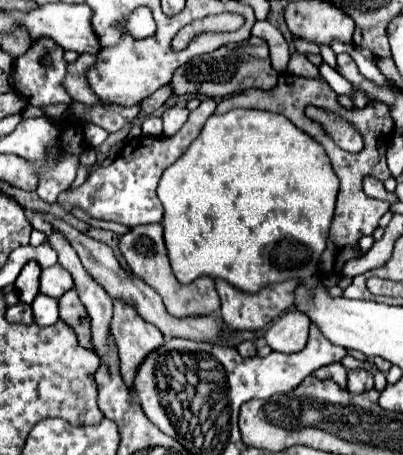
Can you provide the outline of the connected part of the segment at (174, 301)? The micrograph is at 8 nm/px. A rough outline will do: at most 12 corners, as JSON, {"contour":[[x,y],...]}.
{"contour":[[161,224],[119,238],[131,272],[173,316],[219,312],[215,282],[179,284]]}

